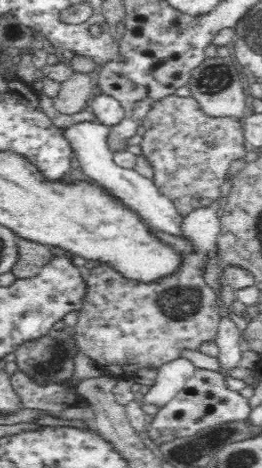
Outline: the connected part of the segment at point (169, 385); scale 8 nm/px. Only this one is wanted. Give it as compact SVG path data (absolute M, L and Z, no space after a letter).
M183 356L165 362L157 368L156 380L149 391L139 396L141 403L160 406L166 405L184 387L187 380L194 374L196 367Z

